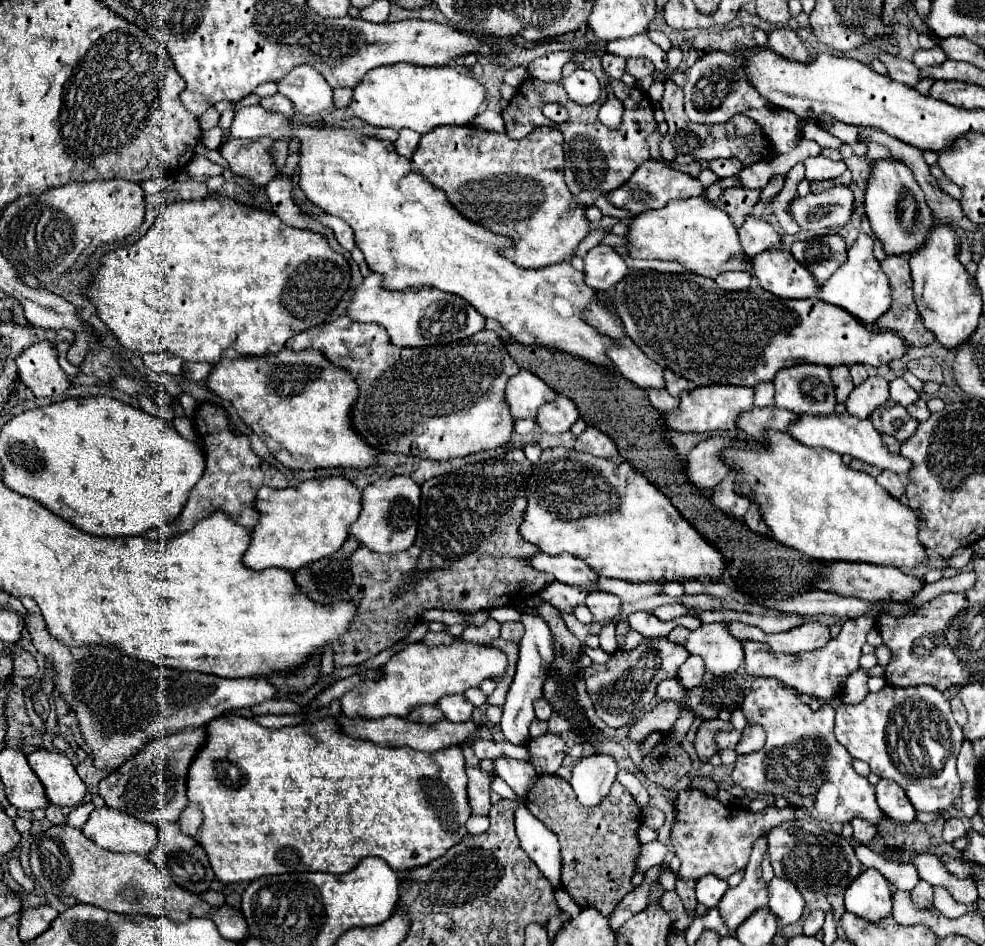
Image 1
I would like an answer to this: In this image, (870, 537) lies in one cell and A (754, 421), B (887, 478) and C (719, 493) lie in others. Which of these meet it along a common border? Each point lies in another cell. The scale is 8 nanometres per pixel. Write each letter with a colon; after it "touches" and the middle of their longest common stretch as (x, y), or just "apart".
A: touches (772, 429)
B: touches (887, 492)
C: touches (735, 489)

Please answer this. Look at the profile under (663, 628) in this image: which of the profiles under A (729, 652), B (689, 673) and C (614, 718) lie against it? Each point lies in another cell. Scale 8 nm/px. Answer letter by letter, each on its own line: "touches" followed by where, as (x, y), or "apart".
A: touches (683, 627)
B: apart
C: touches (655, 637)

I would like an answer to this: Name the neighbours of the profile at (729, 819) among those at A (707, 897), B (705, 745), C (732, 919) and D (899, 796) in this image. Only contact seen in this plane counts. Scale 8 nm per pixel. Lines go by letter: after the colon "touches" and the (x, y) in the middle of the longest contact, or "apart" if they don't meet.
A: touches (712, 875)
B: apart
C: touches (752, 848)
D: apart

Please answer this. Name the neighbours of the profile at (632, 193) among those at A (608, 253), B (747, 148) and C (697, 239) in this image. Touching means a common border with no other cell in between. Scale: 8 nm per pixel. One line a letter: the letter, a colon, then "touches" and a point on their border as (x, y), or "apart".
A: apart
B: touches (668, 162)
C: touches (669, 202)

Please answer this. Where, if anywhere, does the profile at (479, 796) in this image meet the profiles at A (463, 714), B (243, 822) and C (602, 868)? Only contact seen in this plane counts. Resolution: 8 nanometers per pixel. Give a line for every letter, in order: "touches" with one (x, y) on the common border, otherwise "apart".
A: apart
B: touches (466, 791)
C: apart

